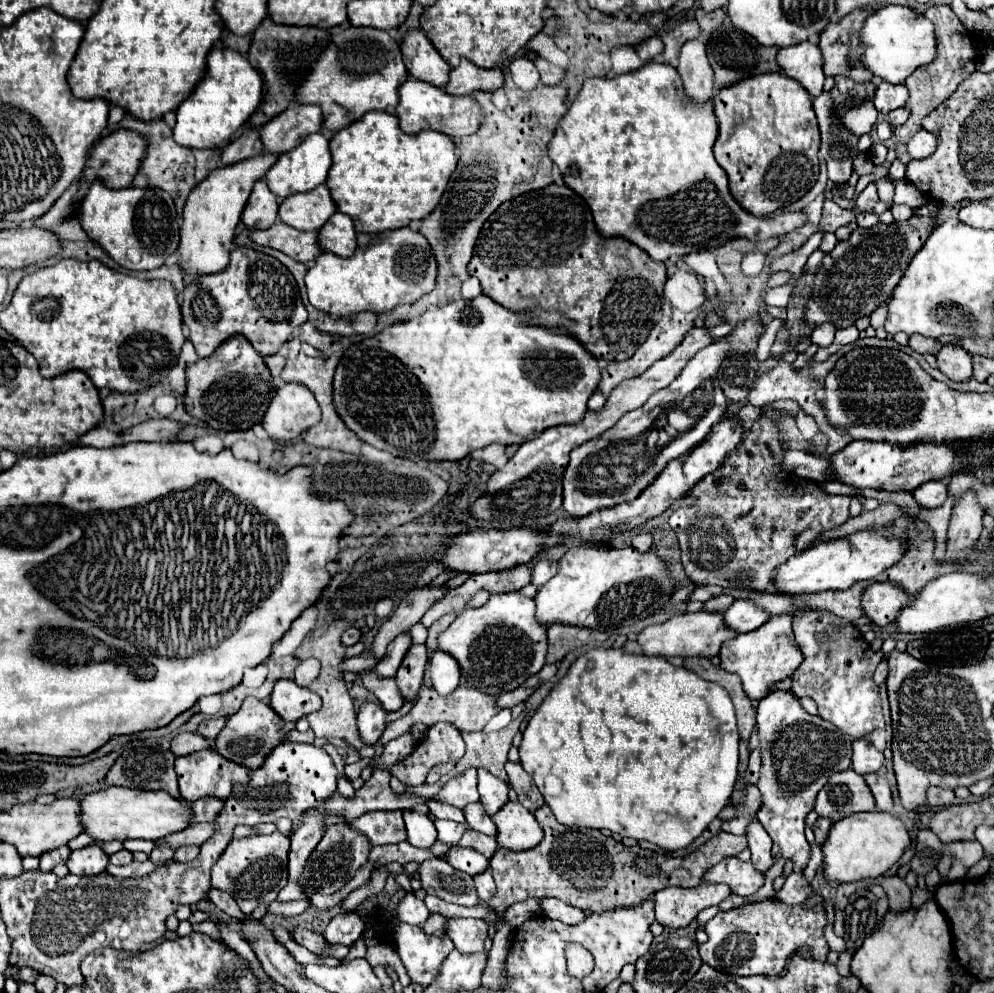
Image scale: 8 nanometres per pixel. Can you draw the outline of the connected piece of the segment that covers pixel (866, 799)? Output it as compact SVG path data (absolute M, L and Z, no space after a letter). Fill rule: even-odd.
M848 768L830 776L828 784L818 792L814 808L820 816L838 822L856 812L872 812L876 810L876 804L864 778Z

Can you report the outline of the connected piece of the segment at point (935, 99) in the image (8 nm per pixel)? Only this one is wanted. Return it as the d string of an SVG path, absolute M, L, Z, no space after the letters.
M930 6L924 12L924 16L936 26L938 56L932 64L922 66L906 80L906 86L910 90L910 98L906 104L906 108L910 108L910 118L906 120L906 124L894 128L894 136L902 144L906 144L912 134L922 130L922 120L934 108L938 108L946 98L950 98L952 92L956 92L956 88L962 84L962 80L966 80L976 70L976 60L978 60L978 48L974 42L974 34L970 30L966 30L966 36L964 36L964 24L958 20L958 16L952 12L950 6Z

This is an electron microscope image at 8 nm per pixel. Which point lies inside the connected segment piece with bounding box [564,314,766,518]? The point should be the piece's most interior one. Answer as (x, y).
(615, 467)

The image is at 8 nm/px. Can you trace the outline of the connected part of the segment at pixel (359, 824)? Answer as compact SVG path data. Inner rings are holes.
M368 812L352 822L354 828L364 832L370 844L396 844L406 840L406 826L402 812Z

